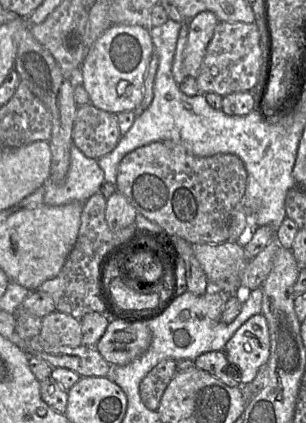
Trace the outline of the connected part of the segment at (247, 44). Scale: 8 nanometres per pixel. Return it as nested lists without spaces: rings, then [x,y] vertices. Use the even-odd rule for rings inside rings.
[[[219,22],[214,30],[213,37],[206,48],[205,56],[201,68],[199,70],[199,75],[196,78],[196,82],[199,88],[199,94],[213,92],[223,97],[225,95],[235,92],[252,90],[259,80],[259,74],[262,66],[264,72],[266,59],[267,59],[267,34],[266,34],[265,53],[263,53],[260,46],[259,30],[255,23]]]

